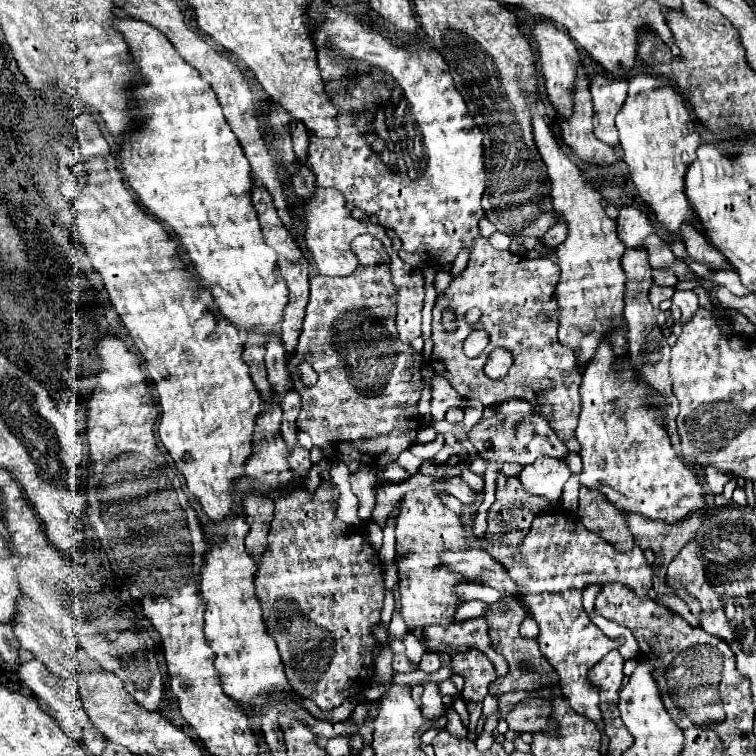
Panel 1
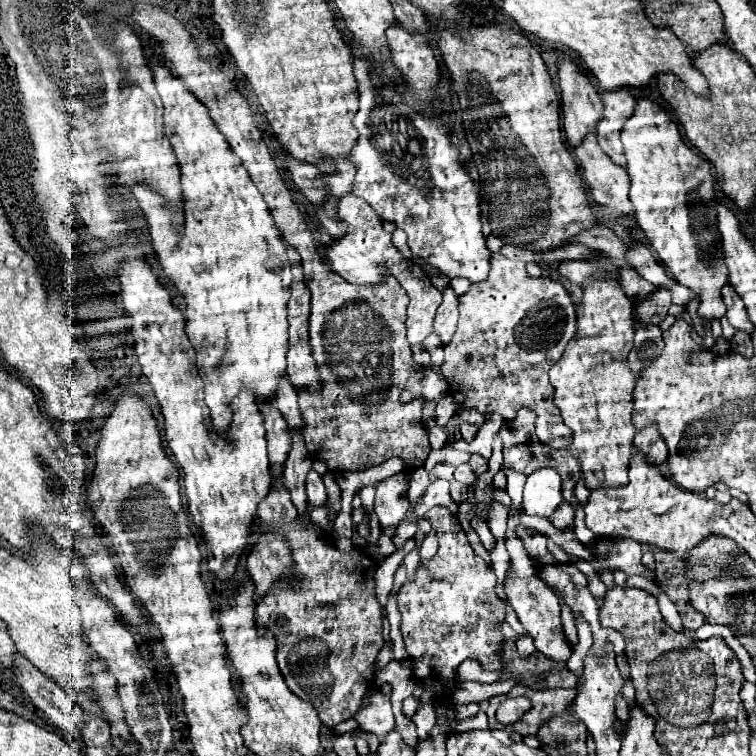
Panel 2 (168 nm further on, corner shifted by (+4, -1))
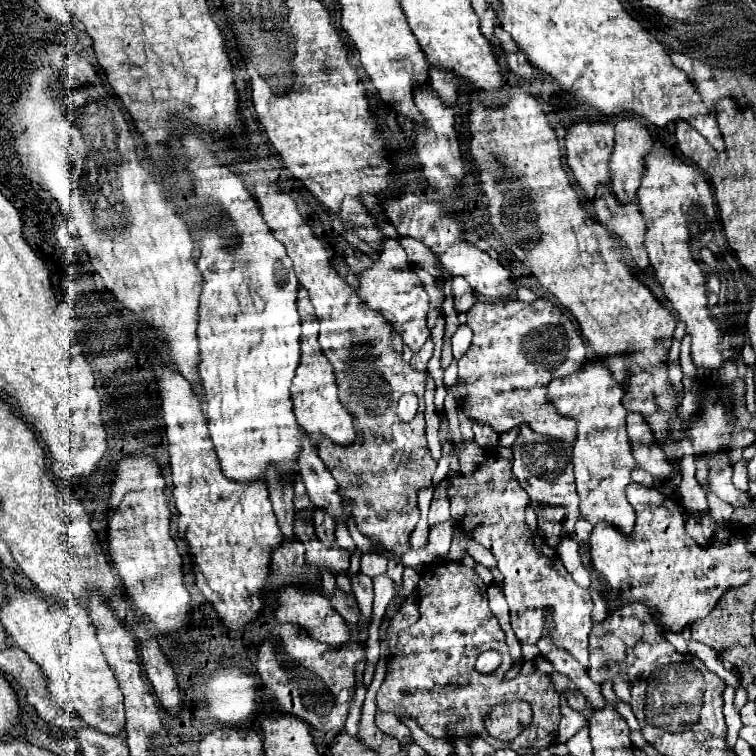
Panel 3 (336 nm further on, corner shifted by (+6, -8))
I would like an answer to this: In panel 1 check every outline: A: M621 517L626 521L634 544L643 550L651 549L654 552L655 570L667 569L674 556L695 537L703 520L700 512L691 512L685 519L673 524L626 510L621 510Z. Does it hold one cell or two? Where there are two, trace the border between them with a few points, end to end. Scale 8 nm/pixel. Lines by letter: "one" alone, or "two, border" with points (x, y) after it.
A: one

